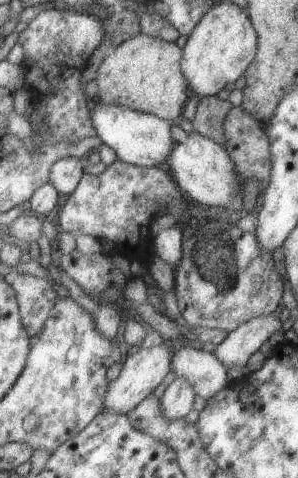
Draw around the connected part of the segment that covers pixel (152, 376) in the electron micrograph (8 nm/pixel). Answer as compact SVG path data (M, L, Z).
M165 343L157 348L141 348L139 352L130 354L122 366L119 378L111 380L107 388L106 400L103 400L103 411L113 410L117 414L129 414L149 396L171 370L172 347Z

